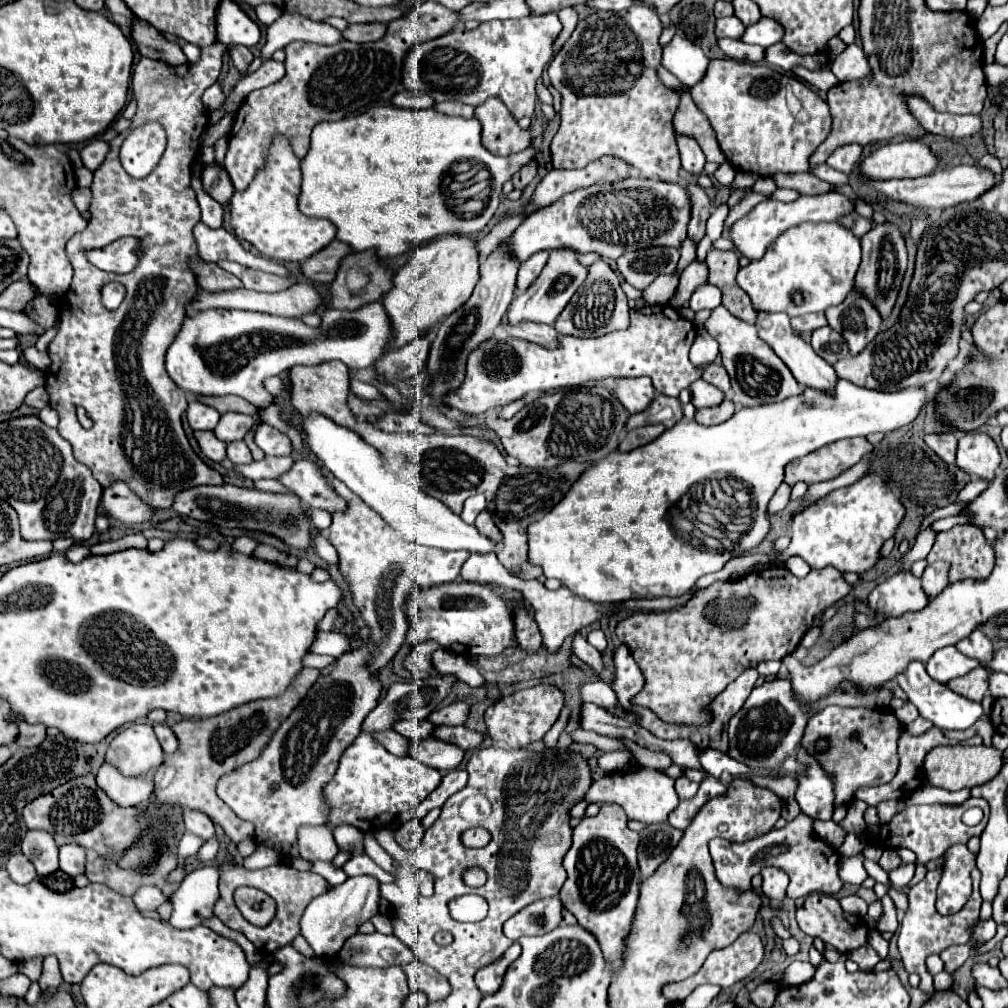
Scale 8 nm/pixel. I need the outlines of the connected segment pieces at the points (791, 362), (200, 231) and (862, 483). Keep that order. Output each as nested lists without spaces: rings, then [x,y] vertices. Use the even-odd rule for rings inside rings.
[[[759,312],[757,314],[757,332],[759,336],[775,350],[775,354],[787,364],[787,368],[793,372],[795,380],[805,386],[805,388],[813,388],[813,390],[821,390],[825,394],[833,394],[835,386],[837,386],[837,372],[833,370],[831,364],[827,364],[821,356],[817,356],[811,348],[809,342],[805,342],[799,334],[793,332],[791,324],[789,324],[789,316],[787,314],[767,314],[767,312]]]
[[[197,222],[193,228],[193,236],[195,236],[197,248],[199,248],[199,258],[205,262],[233,260],[233,262],[239,262],[243,266],[249,266],[249,268],[255,268],[261,272],[269,272],[269,274],[277,274],[277,276],[289,274],[283,264],[277,264],[269,258],[247,252],[241,246],[241,242],[237,240],[237,236],[227,232],[225,228],[213,230],[213,228],[205,226],[203,222]]]
[[[865,476],[847,488],[833,490],[815,506],[797,514],[791,524],[791,544],[787,550],[776,554],[750,554],[732,558],[725,567],[712,573],[709,578],[701,578],[693,592],[709,586],[711,582],[728,580],[735,571],[747,571],[758,562],[779,559],[786,562],[789,556],[799,554],[811,568],[833,566],[841,572],[865,572],[879,560],[879,548],[887,538],[891,538],[905,516],[901,502],[889,492],[887,484],[877,476]]]

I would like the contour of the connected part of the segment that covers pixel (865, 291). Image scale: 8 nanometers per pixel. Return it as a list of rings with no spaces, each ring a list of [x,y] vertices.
[[[877,224],[861,238],[861,248],[863,248],[863,262],[855,276],[855,292],[859,292],[869,302],[873,302],[873,306],[885,320],[893,312],[893,306],[895,306],[899,290],[901,290],[901,282],[903,282],[903,276],[907,270],[905,240],[901,238],[901,232],[895,224],[885,224],[885,226]]]

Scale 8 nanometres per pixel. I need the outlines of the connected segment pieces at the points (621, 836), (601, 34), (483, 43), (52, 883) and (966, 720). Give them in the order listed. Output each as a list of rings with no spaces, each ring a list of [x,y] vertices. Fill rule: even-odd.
[[[601,804],[597,816],[583,818],[581,824],[573,828],[573,846],[563,860],[563,866],[567,870],[567,880],[561,888],[561,902],[577,918],[579,926],[589,930],[597,938],[605,962],[615,966],[613,974],[617,974],[617,970],[621,968],[621,958],[625,958],[625,934],[629,934],[629,926],[633,922],[639,898],[637,844],[639,844],[639,834],[627,828],[627,816],[623,808],[617,804]]]
[[[635,4],[623,14],[597,12],[579,20],[571,38],[553,56],[547,68],[551,84],[561,92],[561,126],[549,148],[555,168],[585,168],[591,160],[611,154],[641,170],[643,178],[679,182],[681,164],[671,126],[679,96],[675,90],[663,86],[655,74],[661,62],[661,28],[657,12],[645,4]],[[619,34],[629,36],[627,40],[633,36],[633,46],[625,42],[623,36],[619,42]],[[587,44],[599,44],[595,46],[595,54],[581,52]],[[569,56],[573,56],[573,70],[567,78],[565,66]],[[593,76],[597,76],[595,82],[591,82]]]
[[[557,14],[519,20],[489,20],[475,30],[455,28],[435,40],[417,44],[405,58],[403,84],[409,90],[429,94],[435,102],[455,100],[471,106],[487,98],[501,98],[515,118],[533,116],[537,102],[537,78],[553,56],[553,42],[563,30]]]
[[[57,870],[51,878],[47,876],[47,878],[43,878],[43,882],[51,888],[51,890],[57,890],[57,892],[67,892],[67,890],[71,890],[75,884],[73,884],[73,878],[69,878],[69,876],[65,876],[61,870]]]
[[[911,662],[907,666],[907,670],[897,676],[897,684],[907,692],[909,700],[917,706],[921,716],[931,720],[935,726],[939,726],[943,730],[965,730],[965,728],[973,726],[979,716],[983,716],[983,708],[979,702],[967,700],[967,698],[955,694],[953,690],[949,690],[945,684],[933,680],[921,662]]]

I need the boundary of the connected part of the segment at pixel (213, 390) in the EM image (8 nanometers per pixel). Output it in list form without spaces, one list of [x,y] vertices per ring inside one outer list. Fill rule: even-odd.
[[[379,302],[365,304],[353,312],[349,310],[327,310],[323,314],[323,324],[319,328],[305,326],[299,318],[281,318],[263,312],[247,312],[247,310],[203,310],[195,316],[185,318],[181,332],[173,340],[167,350],[165,366],[171,380],[183,388],[185,392],[201,394],[201,396],[241,396],[253,406],[267,408],[273,404],[273,396],[265,390],[263,380],[269,376],[277,376],[283,370],[293,368],[295,364],[321,364],[327,360],[341,360],[349,368],[367,368],[373,364],[385,350],[391,340],[389,318]]]

